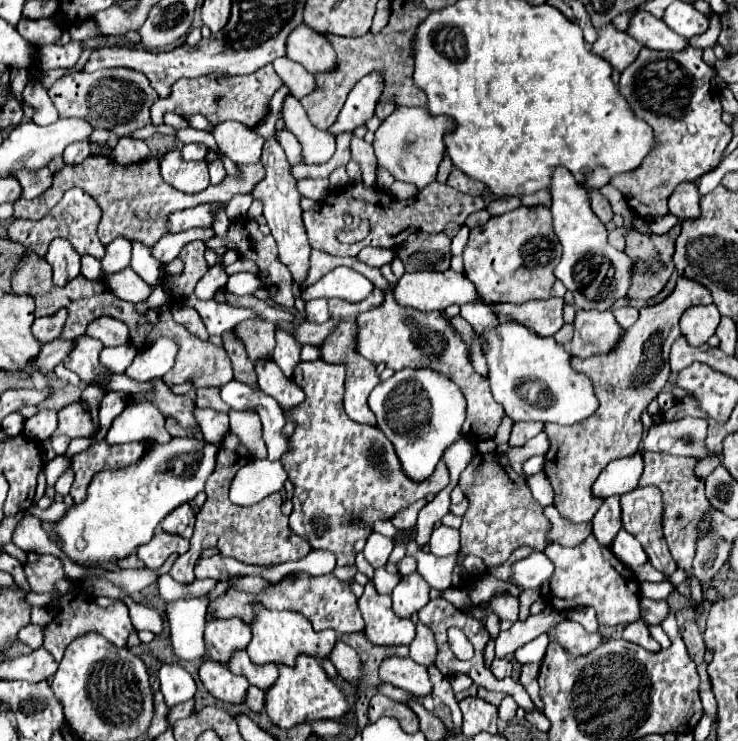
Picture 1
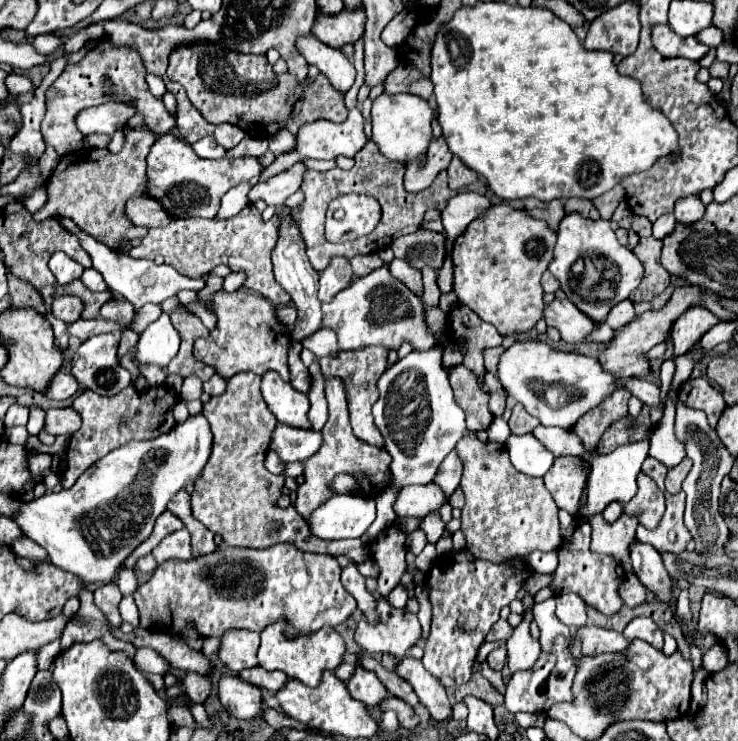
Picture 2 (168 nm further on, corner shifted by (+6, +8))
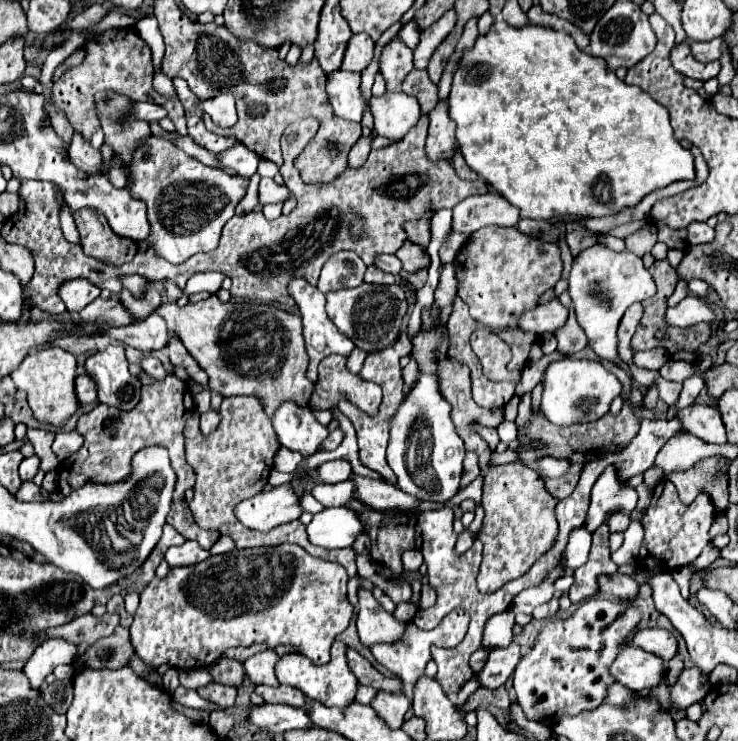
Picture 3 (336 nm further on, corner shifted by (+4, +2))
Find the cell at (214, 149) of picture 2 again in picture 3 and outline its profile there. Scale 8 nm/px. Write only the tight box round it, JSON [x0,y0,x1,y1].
[216,146,258,176]

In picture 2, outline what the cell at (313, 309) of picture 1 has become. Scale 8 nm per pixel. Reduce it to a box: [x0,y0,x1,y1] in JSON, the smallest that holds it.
[318,258,352,302]

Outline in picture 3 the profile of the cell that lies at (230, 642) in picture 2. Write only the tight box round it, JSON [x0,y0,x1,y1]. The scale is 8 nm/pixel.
[244,650,280,686]

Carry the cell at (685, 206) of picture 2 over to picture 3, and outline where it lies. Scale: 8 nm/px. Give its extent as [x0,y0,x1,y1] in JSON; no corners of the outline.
[688,222,714,244]

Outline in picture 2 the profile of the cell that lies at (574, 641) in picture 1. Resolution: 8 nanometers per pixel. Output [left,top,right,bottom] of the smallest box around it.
[574,626,630,656]

